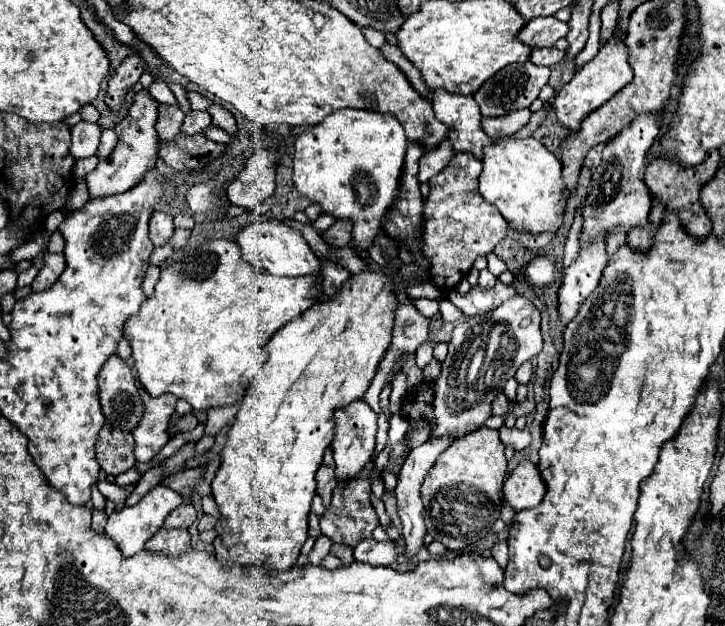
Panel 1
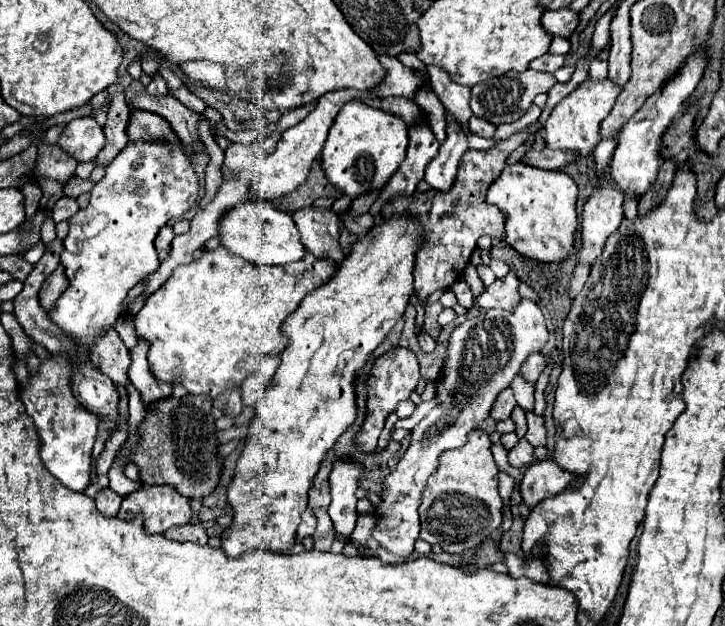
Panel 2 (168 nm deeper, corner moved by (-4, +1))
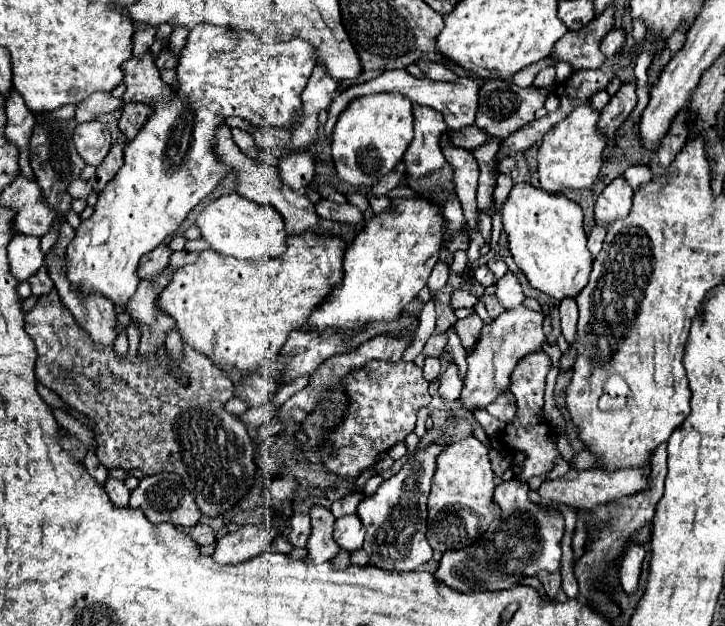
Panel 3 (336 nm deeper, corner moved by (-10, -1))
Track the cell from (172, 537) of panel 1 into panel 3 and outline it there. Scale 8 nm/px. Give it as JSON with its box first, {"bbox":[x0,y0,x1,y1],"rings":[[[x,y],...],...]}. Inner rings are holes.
{"bbox":[178,523,216,545],"rings":[[[198,523],[198,525],[194,525],[192,529],[184,529],[184,527],[180,527],[178,531],[186,533],[190,539],[194,539],[196,545],[212,545],[212,543],[216,543],[216,535],[214,535],[214,531],[212,531],[210,525],[202,525],[202,523]]]}

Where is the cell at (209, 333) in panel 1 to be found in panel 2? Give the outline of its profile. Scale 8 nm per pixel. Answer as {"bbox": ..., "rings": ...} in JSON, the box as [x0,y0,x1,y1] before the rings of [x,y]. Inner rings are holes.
{"bbox":[134,247,336,399],"rings":[[[226,247],[204,251],[198,261],[178,267],[172,277],[148,297],[146,305],[134,317],[136,333],[148,345],[148,363],[152,375],[166,383],[180,383],[192,395],[208,395],[216,399],[252,375],[268,355],[280,355],[288,345],[280,333],[282,321],[300,305],[300,301],[326,283],[336,273],[336,263],[330,259],[316,259],[312,253],[298,263],[284,267],[252,265],[238,255],[230,255]]]}

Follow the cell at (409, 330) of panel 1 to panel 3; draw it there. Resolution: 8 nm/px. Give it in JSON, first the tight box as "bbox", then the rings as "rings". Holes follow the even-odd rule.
{"bbox":[422,357,440,383],"rings":[[[428,357],[426,359],[426,365],[424,365],[424,369],[422,369],[422,373],[424,373],[424,379],[428,381],[428,383],[434,383],[434,381],[438,381],[438,377],[440,377],[440,361],[436,359],[436,357]]]}

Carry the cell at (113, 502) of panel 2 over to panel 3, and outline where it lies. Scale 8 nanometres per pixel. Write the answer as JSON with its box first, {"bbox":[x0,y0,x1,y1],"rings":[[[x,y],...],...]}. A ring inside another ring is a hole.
{"bbox":[104,477,130,507],"rings":[[[108,477],[104,481],[104,487],[106,487],[106,493],[110,495],[112,503],[116,507],[128,507],[128,499],[130,499],[130,489],[124,485],[124,481],[118,481],[114,477]]]}

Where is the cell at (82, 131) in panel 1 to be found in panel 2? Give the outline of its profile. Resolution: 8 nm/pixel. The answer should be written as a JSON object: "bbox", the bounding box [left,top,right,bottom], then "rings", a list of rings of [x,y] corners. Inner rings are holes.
{"bbox":[58,117,104,161],"rings":[[[80,117],[66,125],[58,145],[78,161],[94,161],[104,147],[104,131],[94,117]]]}

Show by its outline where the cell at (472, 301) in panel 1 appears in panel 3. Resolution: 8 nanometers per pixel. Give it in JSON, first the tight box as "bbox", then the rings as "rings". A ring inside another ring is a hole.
{"bbox":[496,271,524,309],"rings":[[[510,271],[502,279],[496,281],[496,297],[500,299],[500,303],[506,309],[514,309],[514,307],[522,305],[522,301],[524,301],[522,287],[520,287],[518,279]]]}

